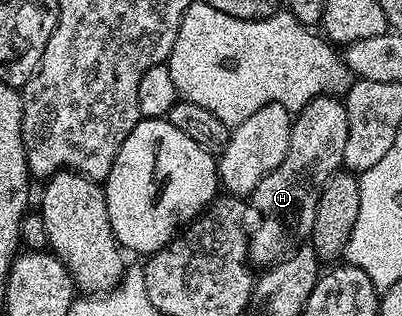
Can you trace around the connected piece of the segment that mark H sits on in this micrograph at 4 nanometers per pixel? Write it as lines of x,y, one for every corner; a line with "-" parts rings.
321,95
297,112
290,125
290,144
284,161
256,185
252,196
259,219
248,235
248,259
255,268
273,267
309,240
316,221
318,192
342,167
346,142
348,113
341,98

